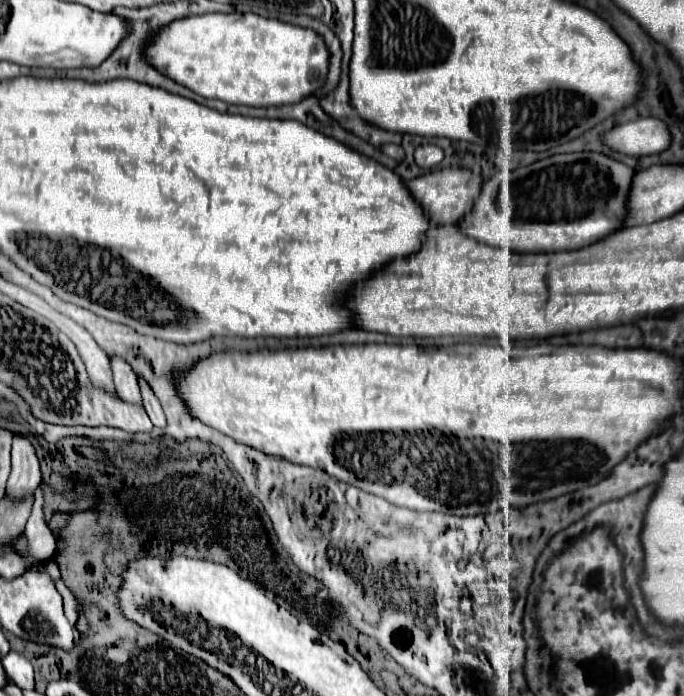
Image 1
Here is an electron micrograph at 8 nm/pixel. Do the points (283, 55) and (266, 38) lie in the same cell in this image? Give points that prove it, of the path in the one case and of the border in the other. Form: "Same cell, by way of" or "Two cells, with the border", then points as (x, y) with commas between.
Same cell, by way of (272, 48)

